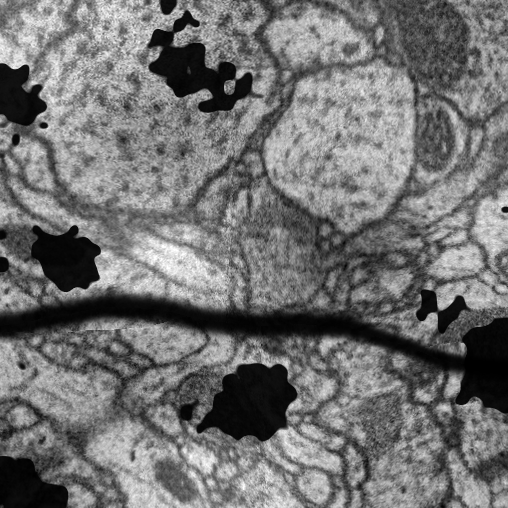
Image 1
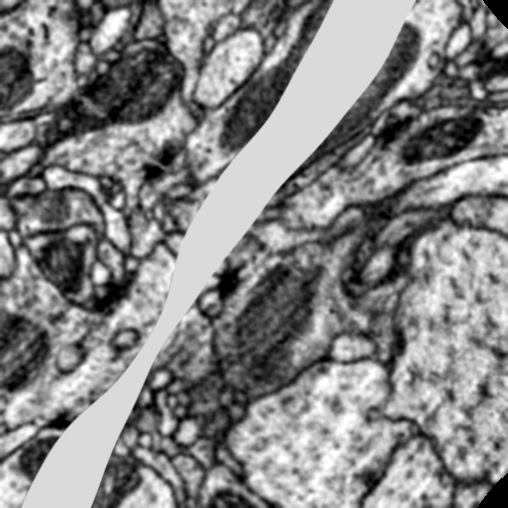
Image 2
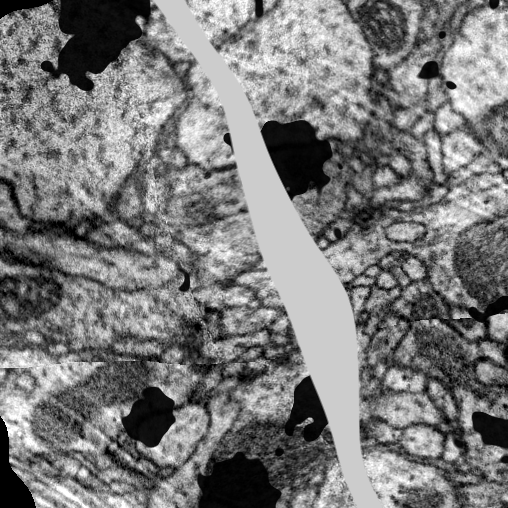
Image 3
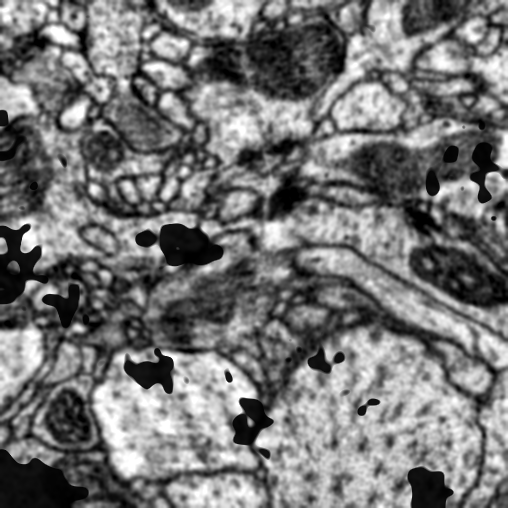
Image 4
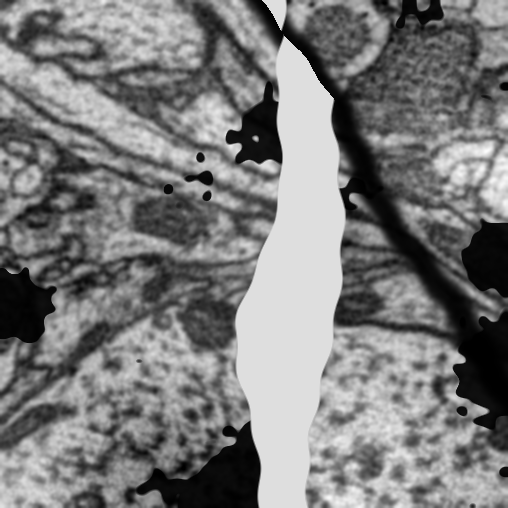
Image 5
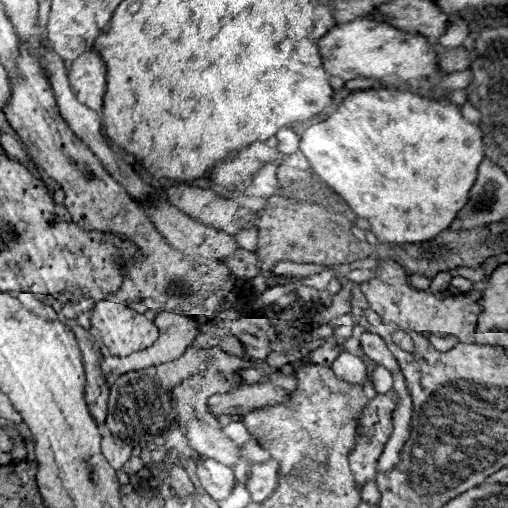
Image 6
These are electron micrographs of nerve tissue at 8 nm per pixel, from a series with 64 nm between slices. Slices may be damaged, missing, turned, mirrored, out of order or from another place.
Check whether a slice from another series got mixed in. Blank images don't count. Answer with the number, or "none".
5

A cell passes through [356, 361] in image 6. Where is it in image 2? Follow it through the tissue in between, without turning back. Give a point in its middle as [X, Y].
[100, 275]

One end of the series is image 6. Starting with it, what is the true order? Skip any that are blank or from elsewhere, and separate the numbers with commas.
6, 1, 3, 4, 2

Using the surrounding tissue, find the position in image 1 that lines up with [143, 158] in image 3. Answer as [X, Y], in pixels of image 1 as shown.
[227, 160]

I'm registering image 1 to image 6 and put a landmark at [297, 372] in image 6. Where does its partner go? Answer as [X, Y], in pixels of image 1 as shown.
[324, 361]

